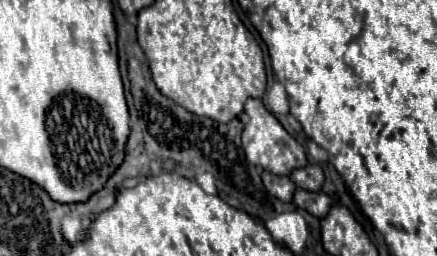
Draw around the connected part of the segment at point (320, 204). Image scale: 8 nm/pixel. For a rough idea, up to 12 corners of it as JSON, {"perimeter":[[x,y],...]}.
{"perimeter":[[297,189],[293,203],[315,217],[325,217],[333,199]]}

